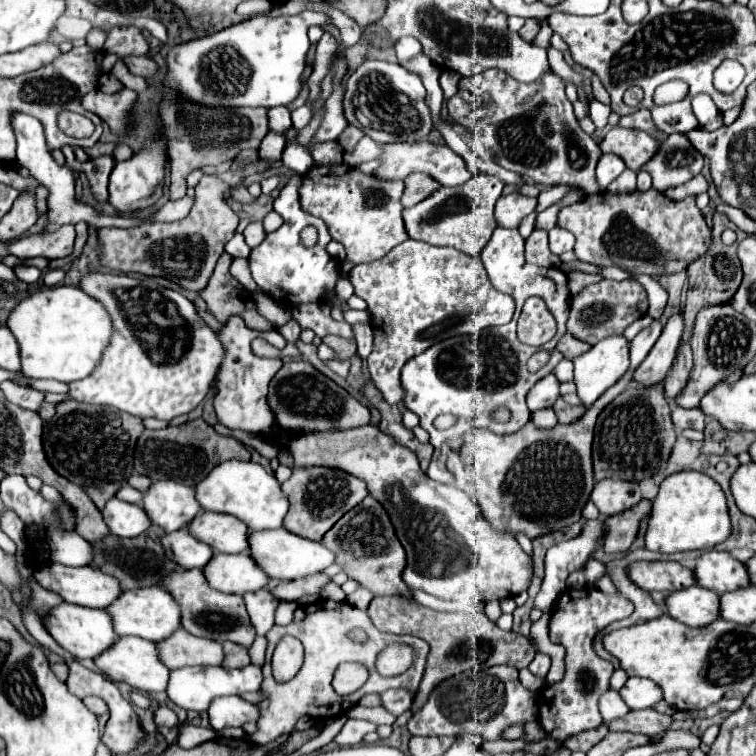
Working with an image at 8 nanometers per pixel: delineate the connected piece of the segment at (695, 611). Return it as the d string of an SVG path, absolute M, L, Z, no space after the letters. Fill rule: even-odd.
M697 585L669 593L665 605L667 605L667 613L673 619L689 627L703 627L719 617L717 615L719 595Z

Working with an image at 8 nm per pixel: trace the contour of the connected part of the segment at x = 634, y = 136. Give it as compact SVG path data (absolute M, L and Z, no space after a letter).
M613 127L601 141L603 153L613 153L623 159L623 163L637 171L653 151L657 151L657 139L653 139L649 133L641 129L625 129L625 127Z

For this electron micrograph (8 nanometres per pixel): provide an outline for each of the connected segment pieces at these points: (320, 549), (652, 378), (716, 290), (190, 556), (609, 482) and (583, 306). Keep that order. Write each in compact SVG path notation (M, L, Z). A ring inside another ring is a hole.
M283 527L249 533L247 539L249 539L249 551L251 551L253 561L269 577L275 577L275 579L281 579L281 581L291 581L291 579L299 579L299 577L305 577L305 575L321 573L323 569L327 569L333 563L333 553L329 549L325 549L325 545L321 545L317 541L303 539L299 535L293 535Z
M677 313L667 321L659 341L649 351L645 361L635 369L633 381L639 387L655 387L665 379L669 367L673 365L673 355L677 355L681 335L683 335L683 319L681 313Z
M715 211L713 213L713 227L711 227L711 231L713 231L711 247L709 247L709 251L705 255L701 255L697 261L689 263L689 267L687 267L689 291L687 291L687 305L683 307L683 319L685 319L685 325L689 325L689 327L693 325L693 319L695 319L695 315L697 315L697 311L701 307L727 303L735 295L735 291L737 291L737 287L741 283L743 273L741 273L741 263L737 259L735 243L733 245L723 245L723 241L721 241L721 233L725 229L729 229L729 227L731 227L731 221L727 219L727 215Z
M185 527L173 533L165 533L161 537L161 545L167 557L173 559L183 569L193 569L193 567L203 569L215 553L207 543L201 543L199 539L191 537Z
M603 479L595 483L591 501L599 509L601 517L609 517L617 511L625 511L641 501L639 485L633 481L621 481L621 479Z
M603 279L595 285L585 287L573 297L571 313L567 319L567 333L571 333L579 341L595 345L605 337L621 335L627 325L631 325L635 319L643 317L645 313L647 313L647 293L637 281Z

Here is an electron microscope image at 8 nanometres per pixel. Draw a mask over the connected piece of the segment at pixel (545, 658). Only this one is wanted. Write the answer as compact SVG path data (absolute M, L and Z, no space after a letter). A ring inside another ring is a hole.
M537 653L537 657L533 659L533 663L529 665L529 671L533 673L533 675L537 675L537 677L547 677L547 671L549 671L549 667L551 667L551 659L549 659L549 655L543 655L543 653Z

